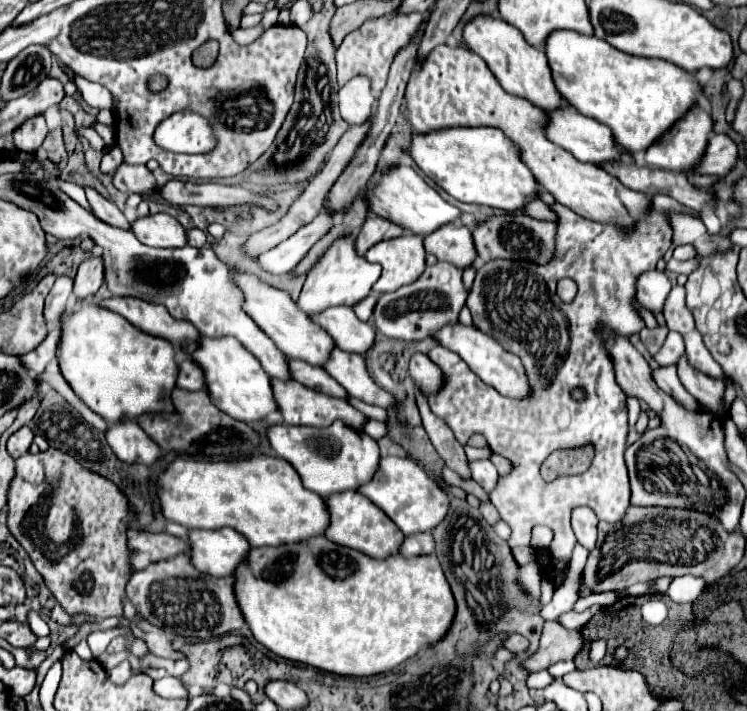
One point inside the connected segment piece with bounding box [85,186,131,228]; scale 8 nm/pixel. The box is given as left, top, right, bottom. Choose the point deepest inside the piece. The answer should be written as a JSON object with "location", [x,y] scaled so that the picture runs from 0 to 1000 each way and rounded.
{"location":[134,290]}

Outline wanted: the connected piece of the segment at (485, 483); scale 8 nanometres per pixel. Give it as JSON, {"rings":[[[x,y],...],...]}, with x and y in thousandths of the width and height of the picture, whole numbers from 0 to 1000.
{"rings":[[[641,647],[641,650],[628,650],[631,661],[633,661],[633,675],[649,689],[657,692],[668,675],[668,664],[660,655],[657,647]]]}

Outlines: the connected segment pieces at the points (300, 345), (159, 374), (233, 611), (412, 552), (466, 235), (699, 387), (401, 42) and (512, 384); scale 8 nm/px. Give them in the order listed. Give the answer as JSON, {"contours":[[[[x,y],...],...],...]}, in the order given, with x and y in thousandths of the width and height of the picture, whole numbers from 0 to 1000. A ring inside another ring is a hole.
{"contours":[[[[312,385],[312,394],[328,411],[328,439],[347,456],[347,461],[352,461],[352,467],[384,504],[406,506],[416,515],[432,515],[443,504],[448,478],[443,478],[443,473],[438,473],[438,467],[432,467],[432,461],[427,461],[427,456],[422,456],[408,439],[403,439],[384,411],[363,405],[333,385]]],[[[111,428],[108,436],[87,444],[82,450],[82,459],[84,459],[82,498],[79,498],[82,526],[95,540],[100,554],[106,554],[106,560],[127,582],[141,588],[141,594],[157,596],[159,591],[167,591],[167,585],[183,591],[191,582],[210,582],[210,579],[234,582],[234,571],[229,568],[226,554],[234,546],[234,529],[240,529],[240,515],[234,509],[234,492],[224,478],[189,467],[175,453],[165,450],[165,444],[141,436],[130,428]]],[[[250,779],[199,793],[186,805],[181,802],[170,821],[170,841],[197,875],[224,886],[229,895],[240,892],[280,900],[328,880],[328,869],[315,841],[315,813],[304,810],[290,816],[285,810],[272,810],[256,799],[256,785]]],[[[574,748],[542,754],[542,762],[537,768],[537,782],[553,785],[553,782],[569,782],[569,779],[582,779],[582,759]]],[[[614,312],[596,315],[593,321],[569,332],[566,340],[574,357],[582,357],[588,366],[606,368],[617,380],[633,374],[639,366],[633,326]]],[[[917,501],[906,509],[906,526],[909,526],[909,534],[914,537],[914,543],[946,577],[952,577],[954,582],[960,582],[965,591],[973,591],[979,585],[976,574],[971,571],[971,540],[965,534],[949,532],[946,526],[925,518]]],[[[518,20],[518,23],[502,25],[502,28],[491,28],[486,37],[467,45],[459,53],[459,59],[448,76],[451,118],[459,121],[465,113],[470,113],[475,107],[491,107],[497,113],[499,129],[507,132],[518,115],[518,104],[521,104],[521,93],[526,87],[526,79],[531,76],[531,70],[537,70],[550,56],[550,51],[558,45],[564,28],[566,28],[566,20],[545,20],[545,23]]],[[[609,456],[609,459],[596,459],[590,461],[582,475],[588,478],[590,487],[612,495],[625,512],[628,518],[655,543],[660,543],[668,554],[679,557],[679,560],[692,560],[692,563],[705,563],[711,560],[711,543],[705,540],[705,523],[700,518],[700,509],[695,506],[695,501],[679,495],[663,475],[641,467],[633,459],[620,459],[620,456]]]]}

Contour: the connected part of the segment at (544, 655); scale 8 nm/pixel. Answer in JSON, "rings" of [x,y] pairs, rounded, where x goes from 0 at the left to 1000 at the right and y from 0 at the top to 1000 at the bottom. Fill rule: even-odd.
{"rings":[[[735,872],[727,880],[724,909],[722,917],[714,920],[708,928],[700,931],[700,937],[708,945],[732,942],[735,937],[751,931],[751,928],[767,928],[788,903],[783,900],[780,889],[775,883],[759,886],[751,875]]]}

